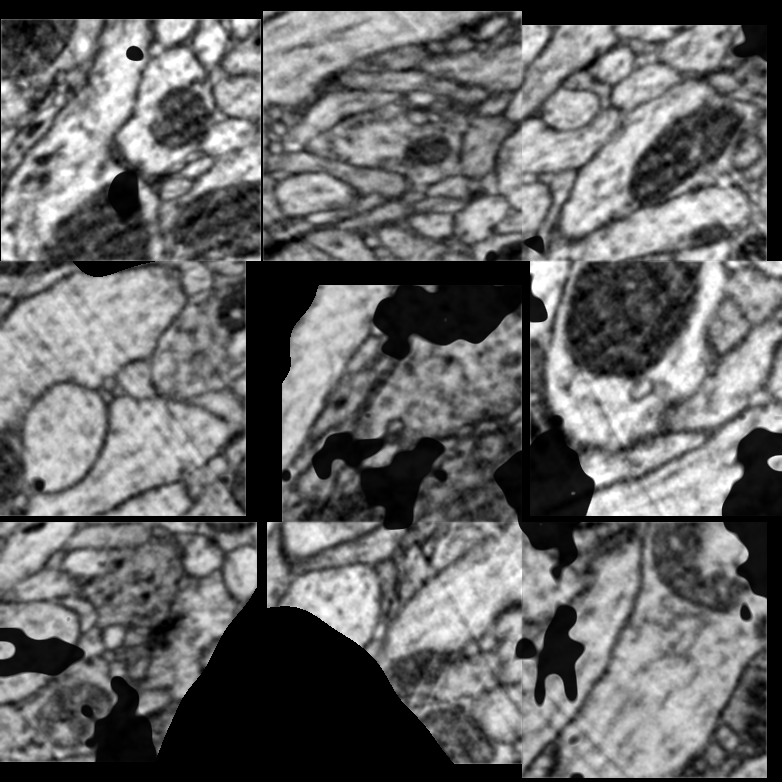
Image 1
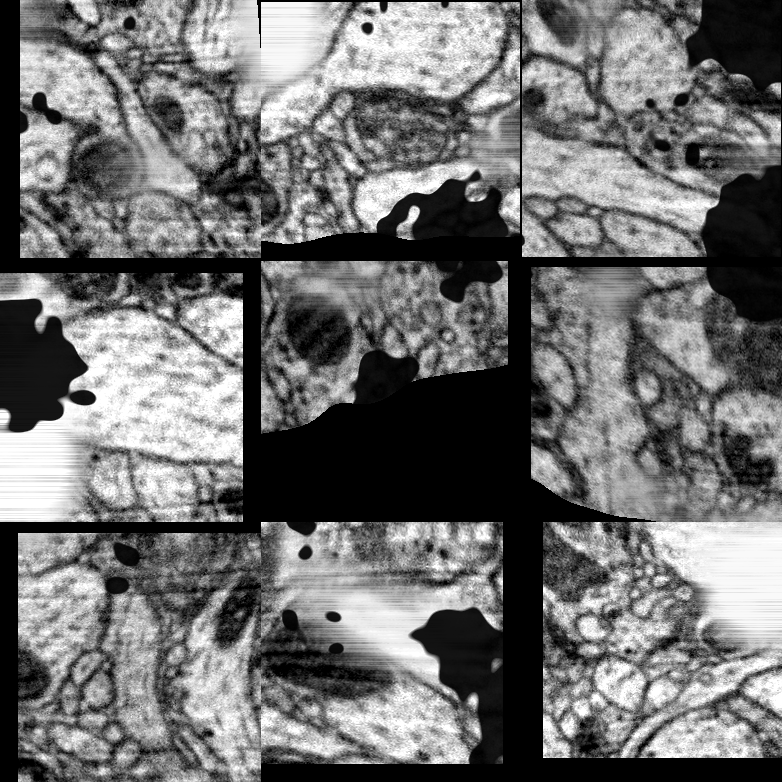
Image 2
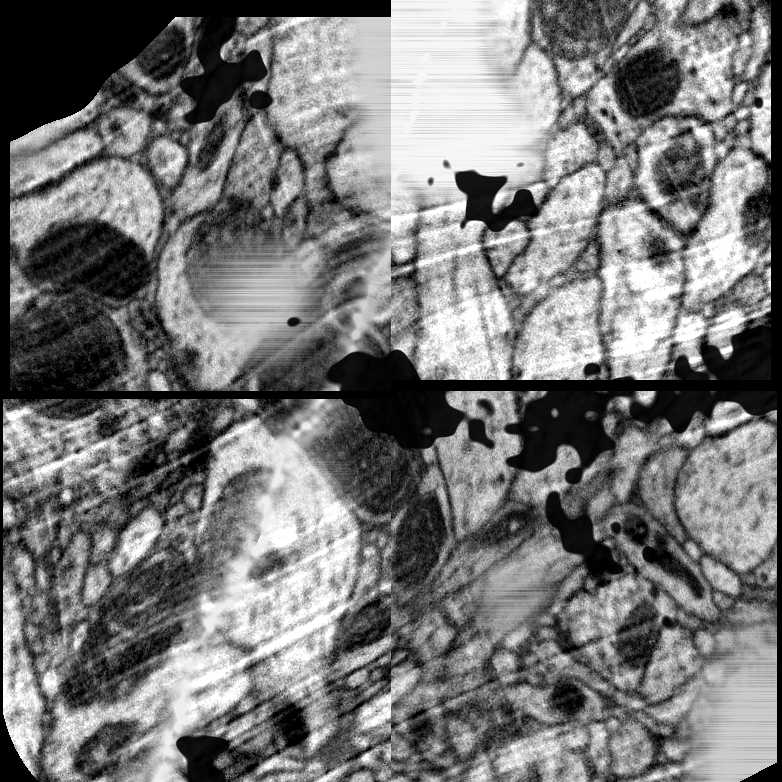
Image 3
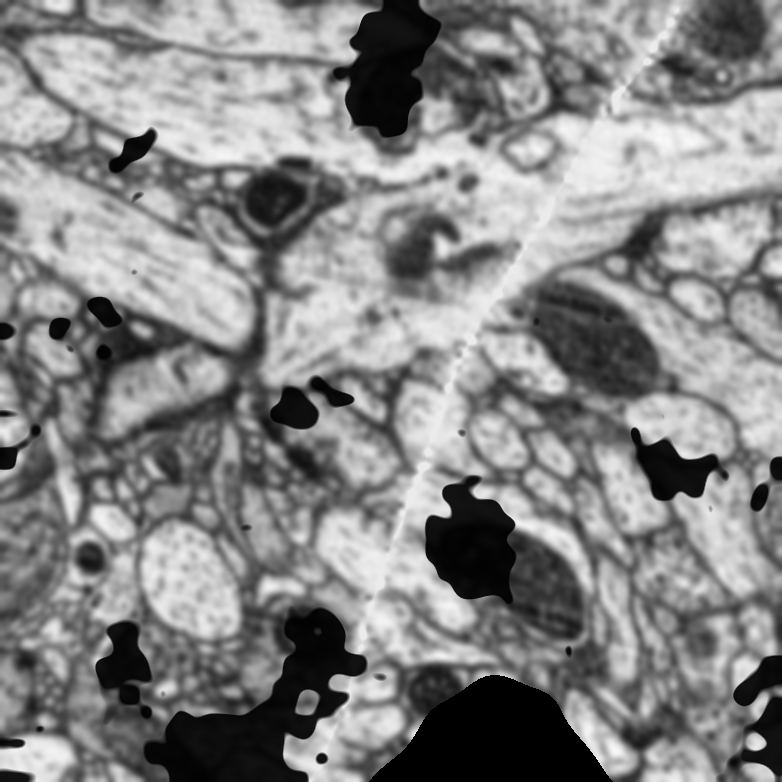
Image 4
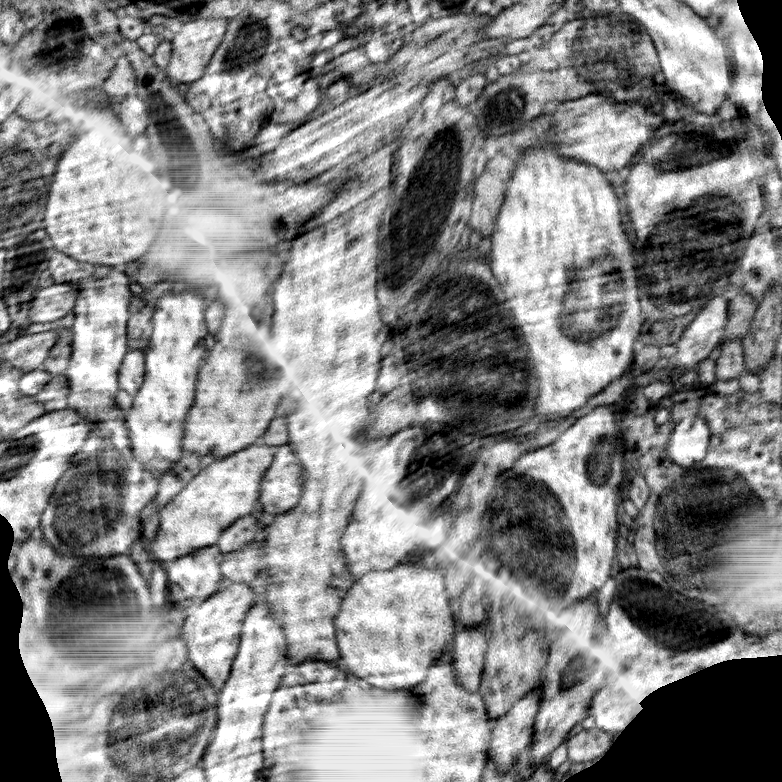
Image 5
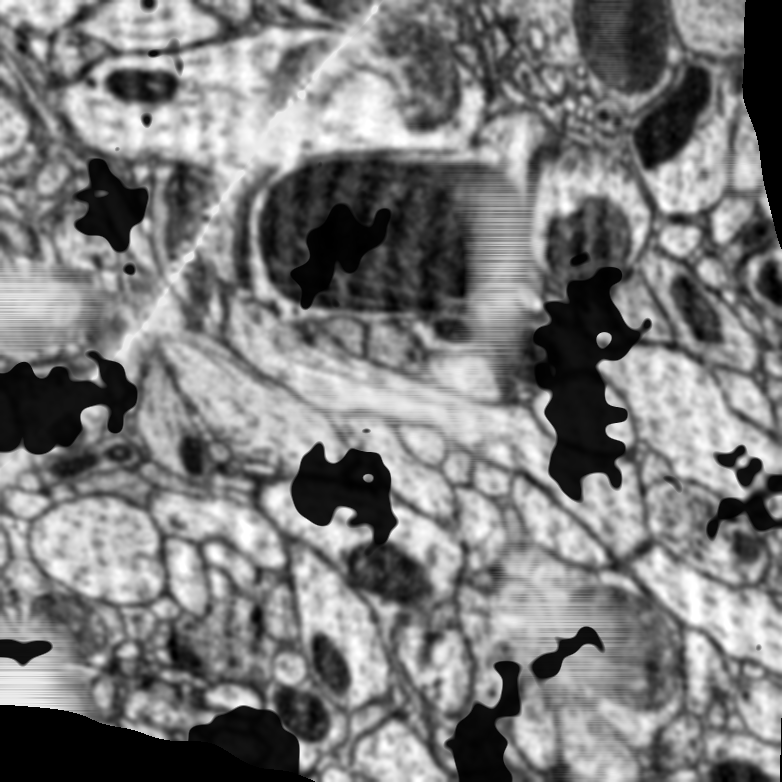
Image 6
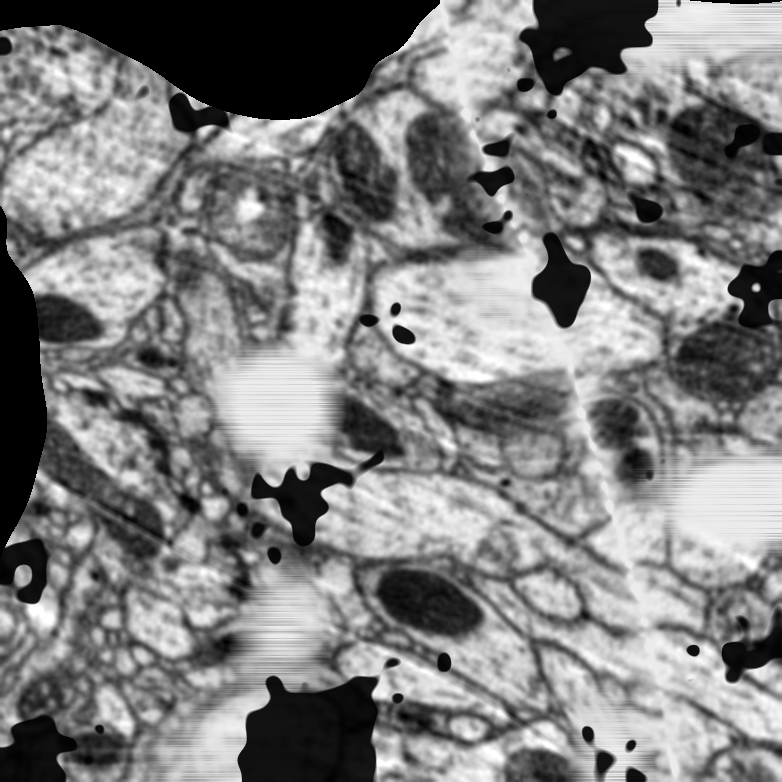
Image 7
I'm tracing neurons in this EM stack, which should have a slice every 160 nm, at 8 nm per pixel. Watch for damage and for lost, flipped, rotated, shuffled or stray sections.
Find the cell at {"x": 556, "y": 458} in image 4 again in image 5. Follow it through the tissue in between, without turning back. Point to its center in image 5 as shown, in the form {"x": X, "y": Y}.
{"x": 239, "y": 567}

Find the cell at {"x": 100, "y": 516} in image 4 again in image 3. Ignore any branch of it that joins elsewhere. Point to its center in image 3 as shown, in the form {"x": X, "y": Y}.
{"x": 719, "y": 576}

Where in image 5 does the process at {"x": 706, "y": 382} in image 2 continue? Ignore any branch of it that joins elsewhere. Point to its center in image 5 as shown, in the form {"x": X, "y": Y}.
{"x": 94, "y": 507}

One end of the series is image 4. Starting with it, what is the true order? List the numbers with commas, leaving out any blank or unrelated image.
4, 1, 6, 3, 5, 7, 2

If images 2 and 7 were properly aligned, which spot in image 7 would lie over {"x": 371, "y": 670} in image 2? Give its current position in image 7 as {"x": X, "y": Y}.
{"x": 484, "y": 626}

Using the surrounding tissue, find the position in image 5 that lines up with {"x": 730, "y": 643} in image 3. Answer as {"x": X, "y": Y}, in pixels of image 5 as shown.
{"x": 143, "y": 43}

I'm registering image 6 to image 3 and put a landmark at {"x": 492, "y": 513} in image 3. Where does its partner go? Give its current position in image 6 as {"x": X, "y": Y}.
{"x": 207, "y": 329}

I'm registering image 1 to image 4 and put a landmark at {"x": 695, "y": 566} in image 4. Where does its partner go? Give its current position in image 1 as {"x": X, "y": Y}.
{"x": 200, "y": 473}

